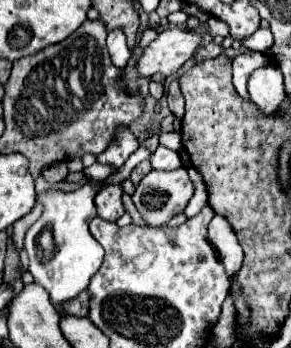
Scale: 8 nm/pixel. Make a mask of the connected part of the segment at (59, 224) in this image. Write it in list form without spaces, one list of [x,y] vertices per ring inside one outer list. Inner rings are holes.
[[[140,146],[126,160],[126,164],[122,168],[118,168],[114,174],[110,174],[100,184],[84,184],[84,186],[80,186],[72,192],[62,192],[58,188],[50,188],[50,190],[44,190],[44,192],[38,194],[38,200],[42,202],[42,216],[26,232],[24,248],[28,252],[28,260],[30,260],[28,270],[32,272],[34,282],[46,288],[46,292],[50,294],[50,300],[56,308],[60,308],[60,304],[64,304],[66,300],[72,300],[82,290],[86,290],[88,280],[102,266],[104,248],[96,242],[96,238],[88,230],[90,218],[98,216],[96,206],[94,206],[94,196],[106,184],[124,182],[130,176],[132,168],[146,158],[150,158],[150,152]]]

